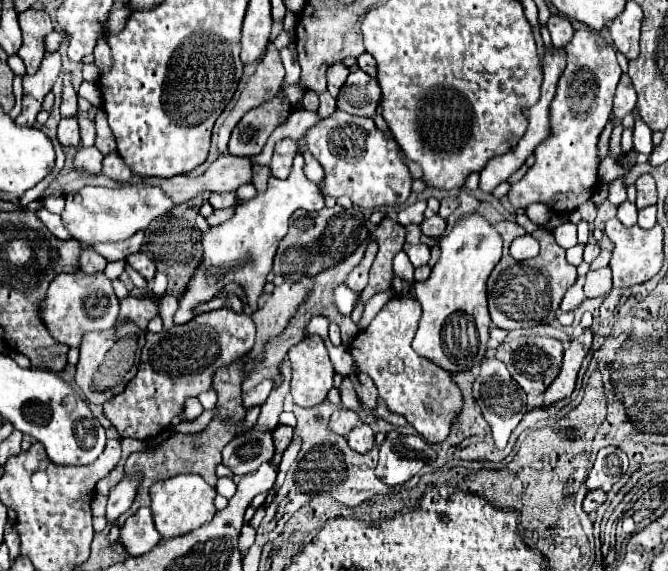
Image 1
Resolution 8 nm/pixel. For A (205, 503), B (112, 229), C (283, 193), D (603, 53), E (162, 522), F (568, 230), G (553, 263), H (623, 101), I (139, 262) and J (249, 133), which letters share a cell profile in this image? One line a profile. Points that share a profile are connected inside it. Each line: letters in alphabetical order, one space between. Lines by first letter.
A E
B
C
D
F
G
H
I
J

